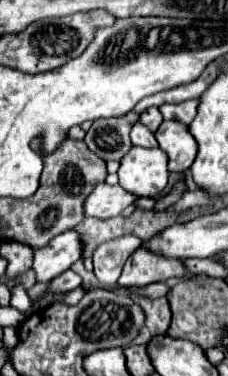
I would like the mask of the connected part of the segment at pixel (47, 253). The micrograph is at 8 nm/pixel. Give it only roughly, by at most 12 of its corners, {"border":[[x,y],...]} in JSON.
{"border":[[72,230],[34,248],[36,282],[50,282],[80,260]]}

